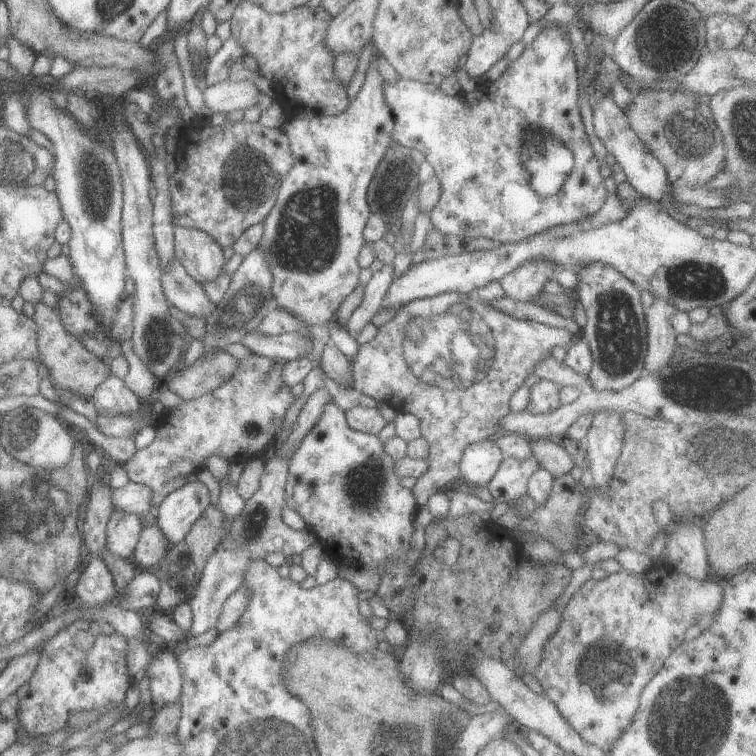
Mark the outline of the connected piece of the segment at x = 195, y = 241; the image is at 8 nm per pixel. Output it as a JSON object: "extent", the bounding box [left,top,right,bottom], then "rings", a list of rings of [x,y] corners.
{"extent":[173,227,227,284],"rings":[[[173,227],[173,255],[181,263],[181,266],[185,269],[185,272],[199,284],[205,284],[205,282],[214,281],[217,276],[220,275],[222,267],[226,262],[227,258],[223,256],[223,249],[207,232],[203,230],[190,229],[190,228],[181,228]]]}

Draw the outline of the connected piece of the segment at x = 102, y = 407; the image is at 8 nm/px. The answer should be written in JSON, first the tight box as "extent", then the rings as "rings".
{"extent":[90,373,139,416],"rings":[[[112,373],[107,374],[107,378],[97,385],[90,401],[95,407],[95,412],[103,416],[133,414],[139,406],[135,394]]]}

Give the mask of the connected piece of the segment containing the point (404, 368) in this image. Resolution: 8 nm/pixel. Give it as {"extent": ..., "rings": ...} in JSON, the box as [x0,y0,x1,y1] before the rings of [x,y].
{"extent":[352,292,576,507],"rings":[[[447,292],[401,305],[391,320],[376,330],[372,340],[359,345],[352,360],[352,389],[363,394],[367,401],[384,402],[398,413],[414,414],[421,420],[420,437],[427,442],[428,467],[410,490],[417,505],[424,507],[437,488],[459,479],[454,463],[459,462],[464,445],[495,439],[500,434],[499,420],[511,411],[510,395],[533,373],[533,366],[550,354],[553,346],[568,349],[576,338],[566,330],[511,318],[469,293]]]}

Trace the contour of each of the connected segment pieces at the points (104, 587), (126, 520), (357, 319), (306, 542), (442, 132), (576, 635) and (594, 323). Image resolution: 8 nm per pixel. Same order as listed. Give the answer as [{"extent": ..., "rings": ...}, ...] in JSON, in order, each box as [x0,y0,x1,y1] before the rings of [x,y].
[{"extent":[75,557,115,606],"rings":[[[92,557],[75,584],[76,601],[95,606],[109,602],[115,592],[115,583],[109,569],[99,557]]]},{"extent":[105,508,142,560],"rings":[[[111,508],[105,530],[105,548],[119,558],[130,560],[142,529],[140,519],[137,514],[125,514],[123,510]]]},{"extent":[345,264,393,340],"rings":[[[384,264],[380,270],[375,271],[367,283],[363,287],[362,300],[359,306],[353,310],[351,316],[347,318],[345,324],[345,332],[349,337],[355,340],[356,336],[359,334],[361,328],[370,322],[371,317],[379,305],[382,304],[383,296],[389,288],[389,284],[392,280],[393,269],[391,264]]]},{"extent":[187,450,317,636],"rings":[[[289,450],[283,458],[273,455],[264,462],[265,466],[262,466],[263,470],[259,478],[259,488],[257,487],[257,491],[244,501],[243,510],[239,510],[237,518],[231,524],[231,530],[227,530],[227,538],[221,540],[215,546],[215,550],[209,554],[201,570],[199,584],[192,598],[187,601],[192,612],[192,623],[187,630],[187,635],[199,636],[205,630],[215,626],[223,602],[240,586],[243,570],[247,568],[251,560],[263,558],[267,552],[281,552],[284,556],[300,554],[317,541],[313,530],[307,526],[300,531],[293,530],[282,521],[280,515],[281,508],[284,506],[283,487],[288,462],[293,453],[293,450]]]},{"extent":[383,26,608,245],"rings":[[[547,26],[540,30],[534,40],[525,46],[516,60],[509,62],[501,72],[501,76],[493,82],[483,80],[471,92],[462,95],[455,94],[449,96],[436,86],[423,84],[417,80],[405,80],[401,76],[396,76],[393,82],[383,82],[383,98],[385,104],[393,116],[393,132],[391,140],[397,144],[403,152],[412,148],[419,150],[425,161],[434,170],[434,175],[438,179],[440,193],[435,206],[428,212],[430,224],[435,231],[447,236],[463,238],[486,238],[492,240],[497,245],[511,244],[519,242],[529,235],[557,226],[557,224],[569,224],[581,222],[588,216],[592,216],[601,208],[608,192],[603,186],[603,177],[599,175],[600,161],[593,155],[593,150],[584,131],[584,126],[579,114],[577,101],[577,68],[575,68],[575,58],[573,58],[573,48],[569,44],[567,34],[561,30],[561,26]]]},{"extent":[533,565,723,752],"rings":[[[670,565],[651,566],[651,568],[639,572],[633,573],[626,569],[621,569],[617,573],[611,573],[608,576],[599,579],[586,578],[583,584],[575,590],[567,604],[561,610],[561,618],[557,628],[553,630],[553,634],[545,640],[545,648],[541,652],[541,658],[539,658],[539,664],[533,672],[533,676],[537,678],[539,685],[543,689],[543,694],[555,704],[555,708],[559,710],[559,714],[563,716],[563,720],[589,744],[600,748],[603,752],[607,752],[609,747],[621,733],[631,724],[631,716],[635,714],[637,706],[639,706],[639,696],[641,696],[641,690],[643,686],[647,684],[661,670],[666,658],[673,652],[674,648],[677,648],[683,642],[683,634],[689,626],[696,624],[701,614],[713,614],[719,604],[721,604],[721,598],[723,598],[723,585],[720,581],[712,580],[693,580],[681,572],[671,568]]]},{"extent":[567,262,647,392],"rings":[[[591,262],[587,266],[567,266],[577,274],[576,292],[578,304],[585,310],[586,322],[581,330],[592,358],[586,375],[591,390],[619,392],[627,388],[645,371],[647,352],[645,309],[639,302],[640,290],[607,264]]]}]

